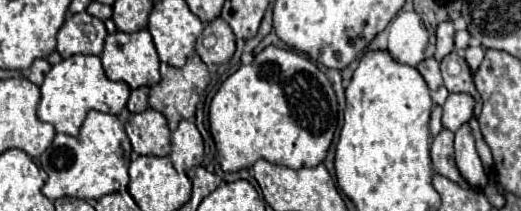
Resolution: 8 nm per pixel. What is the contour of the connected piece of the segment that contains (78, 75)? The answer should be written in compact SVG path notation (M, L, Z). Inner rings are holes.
M77 54L77 56L61 60L45 76L45 82L41 84L41 100L37 106L37 118L53 124L57 132L77 136L89 110L119 114L129 100L129 92L131 88L125 82L113 82L105 76L99 56Z

